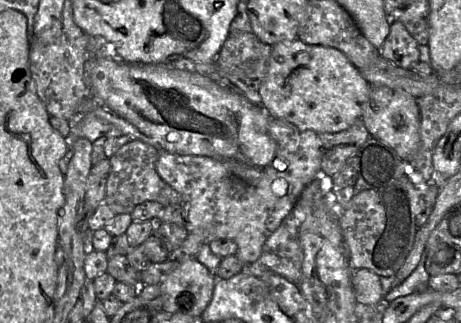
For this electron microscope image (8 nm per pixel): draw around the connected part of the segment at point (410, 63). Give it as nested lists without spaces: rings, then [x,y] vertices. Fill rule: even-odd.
[[[397,19],[391,22],[389,34],[379,50],[385,59],[405,69],[412,69],[420,61],[418,43]]]

